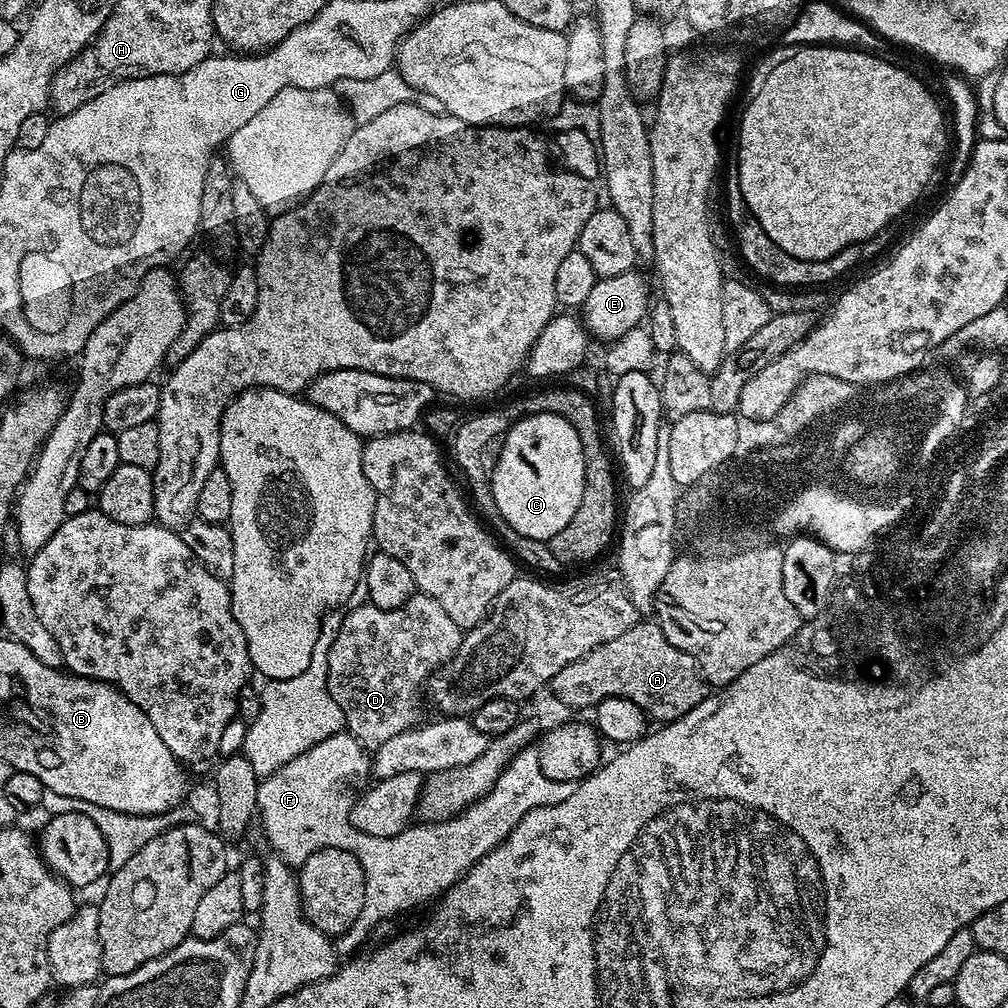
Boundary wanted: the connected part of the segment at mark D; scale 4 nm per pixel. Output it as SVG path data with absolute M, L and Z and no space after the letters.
M417 594L411 596L410 599L400 608L394 610L382 610L375 608L371 602L364 602L361 608L356 608L344 621L341 622L340 628L335 629L336 637L332 643L332 649L328 655L328 682L334 689L335 695L346 705L346 728L351 732L365 749L375 750L380 748L384 742L389 741L390 738L396 734L402 734L413 727L417 723L416 715L420 712L420 687L427 685L431 681L435 672L443 668L452 656L458 650L460 641L462 639L462 630L454 622L454 618L450 618L450 614L443 609L439 601L435 600L433 596L425 596Z

